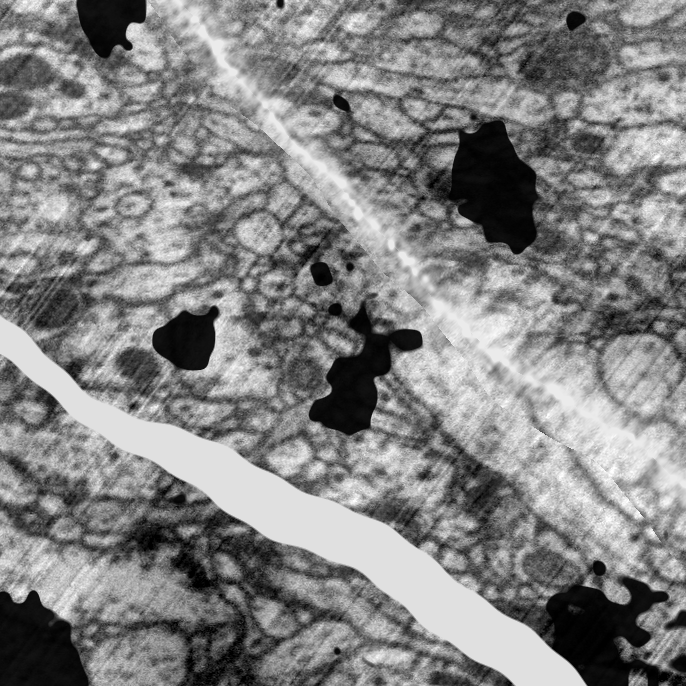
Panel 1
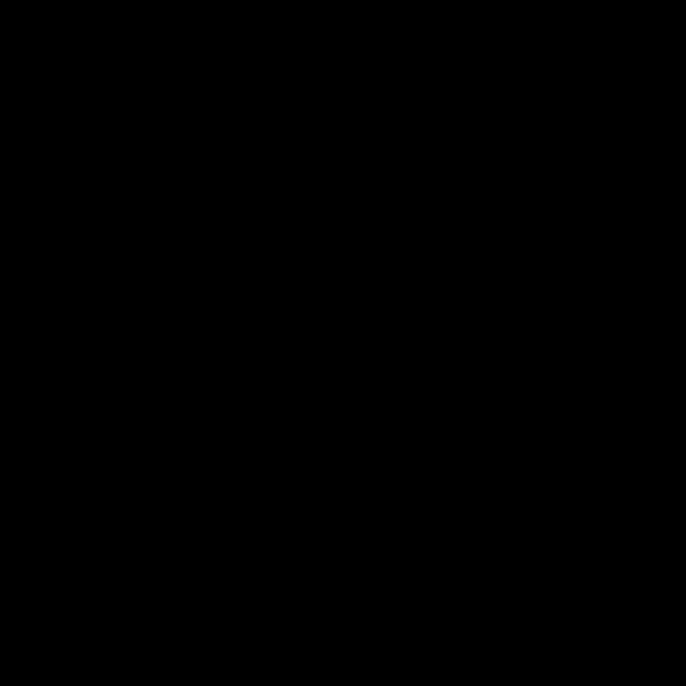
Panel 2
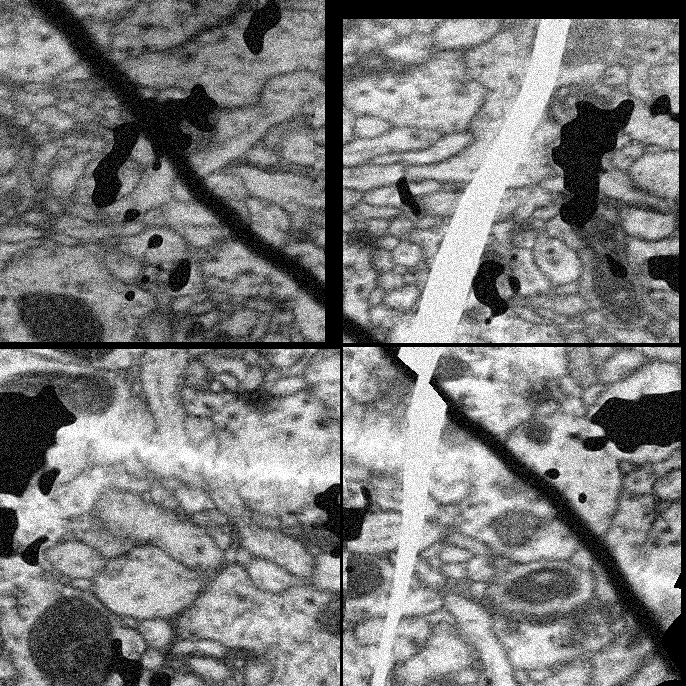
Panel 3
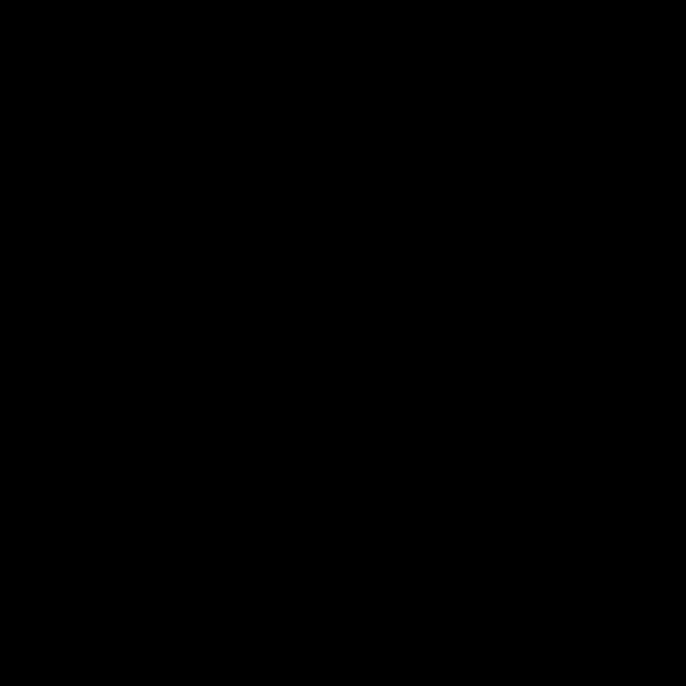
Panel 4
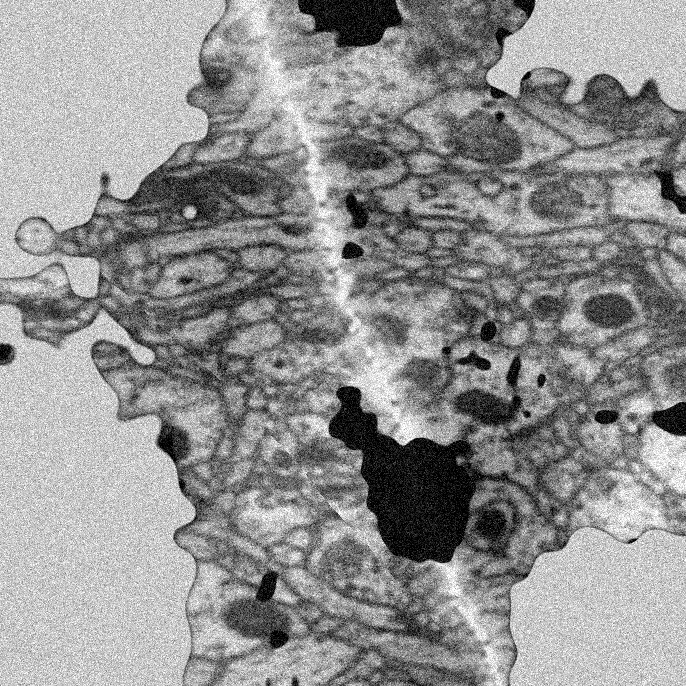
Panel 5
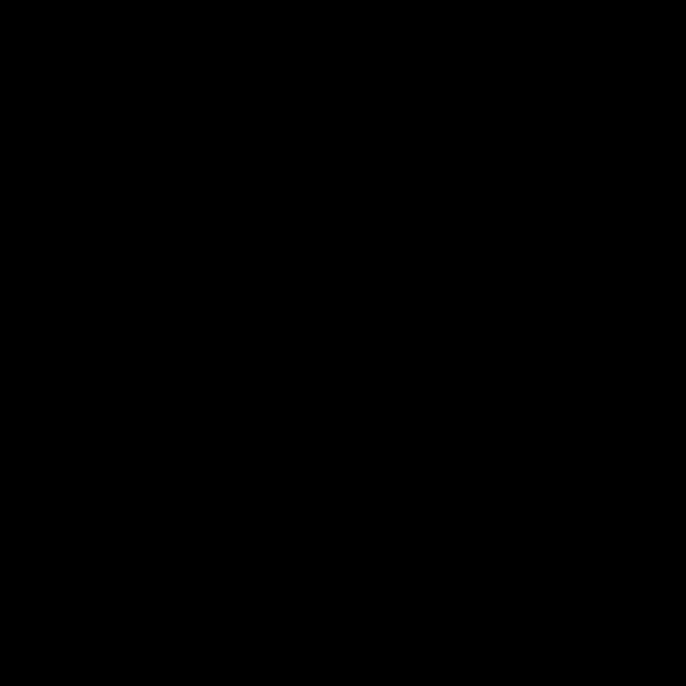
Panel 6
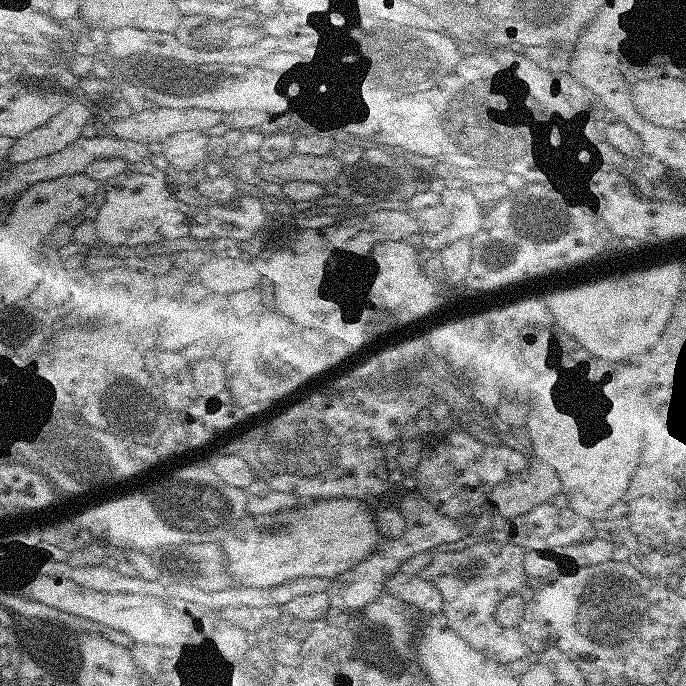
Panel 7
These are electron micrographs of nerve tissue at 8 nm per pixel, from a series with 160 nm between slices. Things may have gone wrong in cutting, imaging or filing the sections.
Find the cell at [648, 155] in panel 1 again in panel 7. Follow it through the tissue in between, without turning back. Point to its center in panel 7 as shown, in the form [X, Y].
[669, 102]

